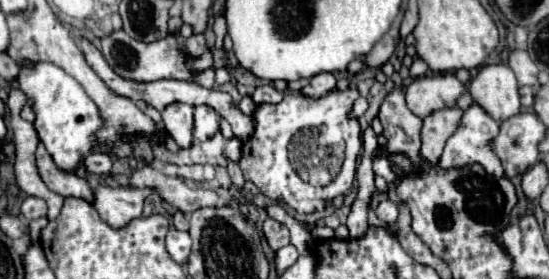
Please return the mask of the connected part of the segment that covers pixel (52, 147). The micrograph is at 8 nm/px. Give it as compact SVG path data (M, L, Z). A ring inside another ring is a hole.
M21 62L19 88L29 98L33 98L33 110L37 116L33 126L47 152L55 160L55 166L63 168L63 172L77 174L85 158L93 152L93 146L101 144L99 140L95 140L95 132L103 128L103 116L99 116L99 108L95 108L95 102L87 96L87 92L83 92L83 86L71 74L49 62Z

